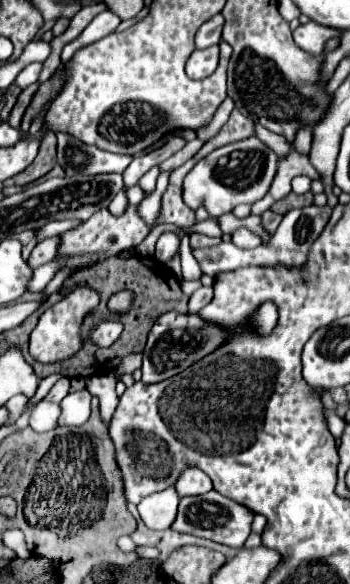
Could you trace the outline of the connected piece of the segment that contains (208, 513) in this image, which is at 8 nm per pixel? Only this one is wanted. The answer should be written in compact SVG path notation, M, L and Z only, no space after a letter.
M211 490L203 496L189 496L189 498L181 498L179 504L179 514L177 520L173 522L173 530L177 532L185 532L185 534L193 534L199 538L207 538L225 546L233 546L233 548L243 548L247 536L251 534L251 522L253 522L253 512L241 504L237 504L231 498L221 496L219 492Z

